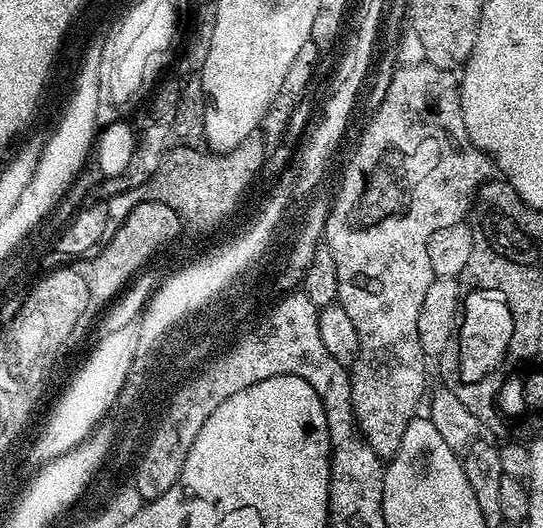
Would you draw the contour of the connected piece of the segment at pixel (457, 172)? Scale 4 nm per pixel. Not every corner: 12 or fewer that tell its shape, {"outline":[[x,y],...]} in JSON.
{"outline":[[396,66],[322,242],[357,329],[359,434],[397,453],[427,387],[429,237],[493,163],[456,72]]}

